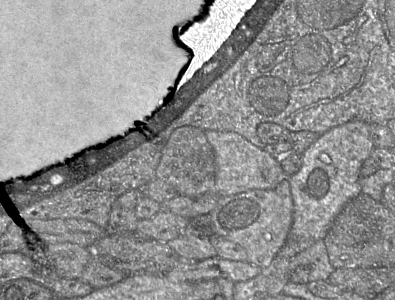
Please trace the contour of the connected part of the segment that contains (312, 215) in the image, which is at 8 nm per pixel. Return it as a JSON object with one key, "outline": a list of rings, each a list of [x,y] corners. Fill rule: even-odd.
{"outline":[[[353,120],[334,127],[321,134],[302,154],[302,165],[298,172],[287,177],[293,201],[293,222],[285,244],[279,250],[279,256],[292,258],[318,240],[323,240],[334,219],[342,208],[360,194],[360,167],[370,157],[374,149],[370,137],[369,123]]]}

